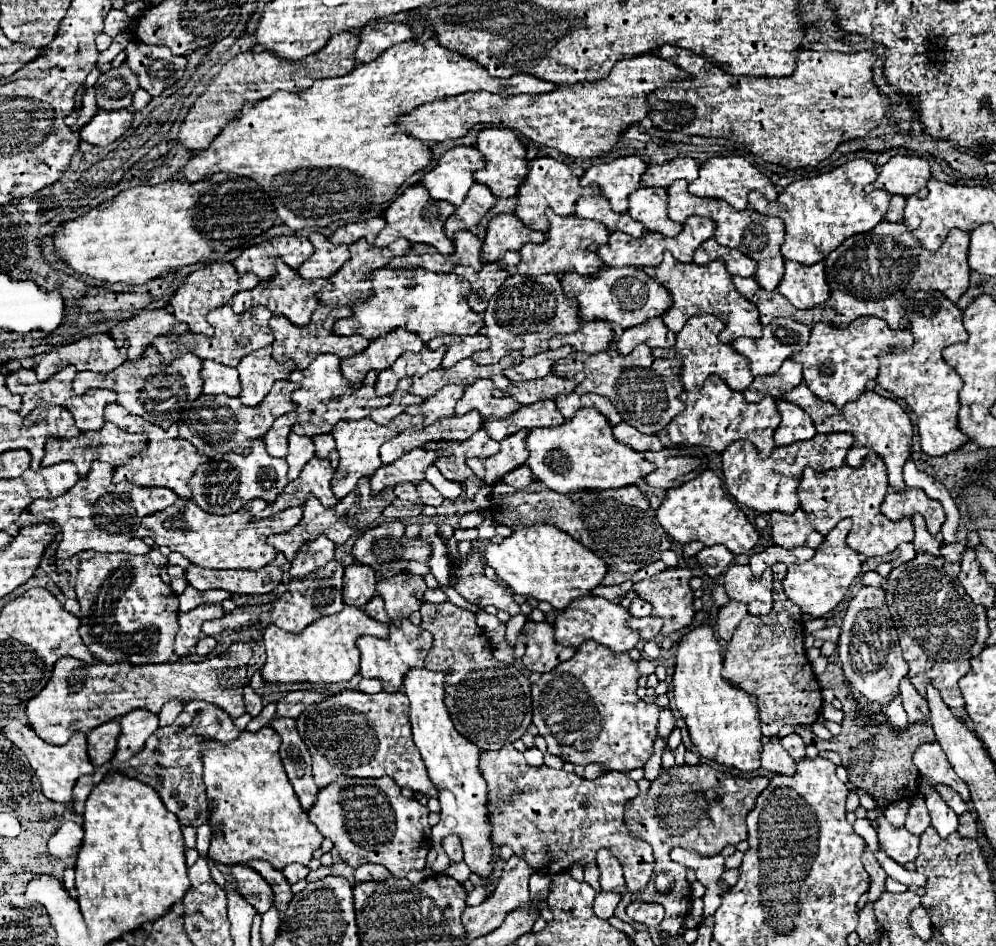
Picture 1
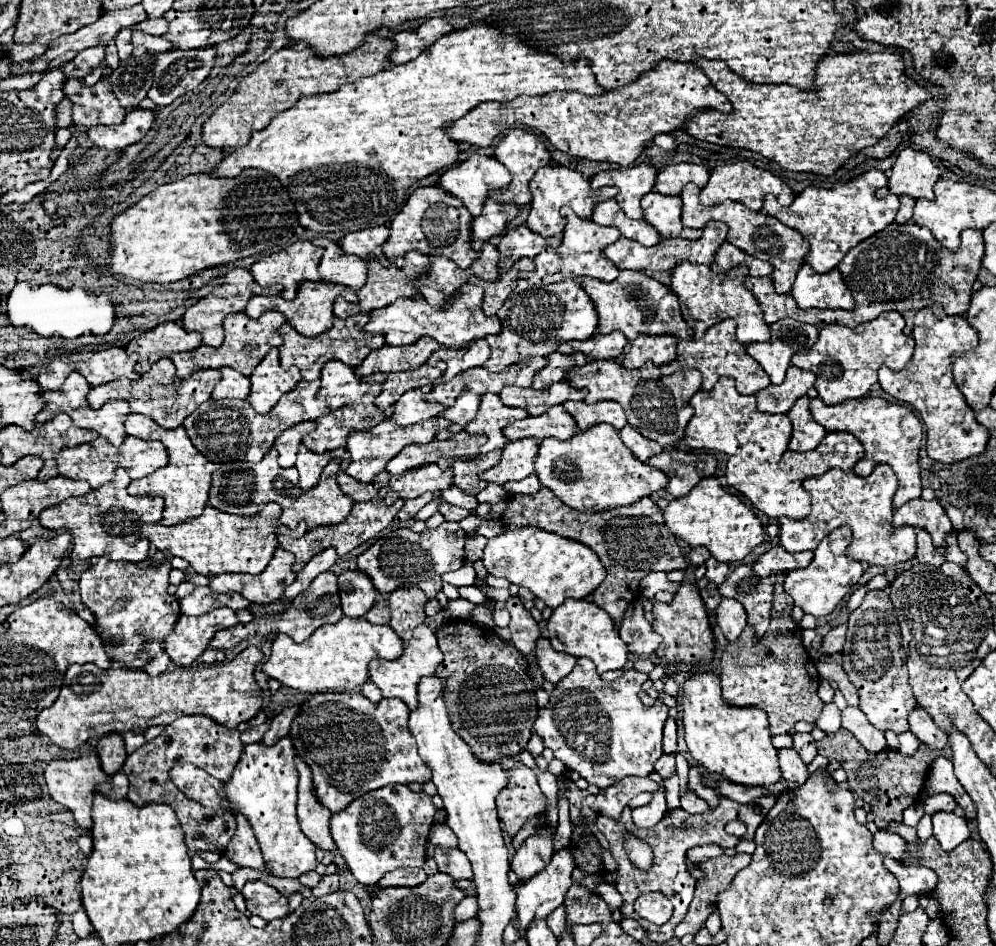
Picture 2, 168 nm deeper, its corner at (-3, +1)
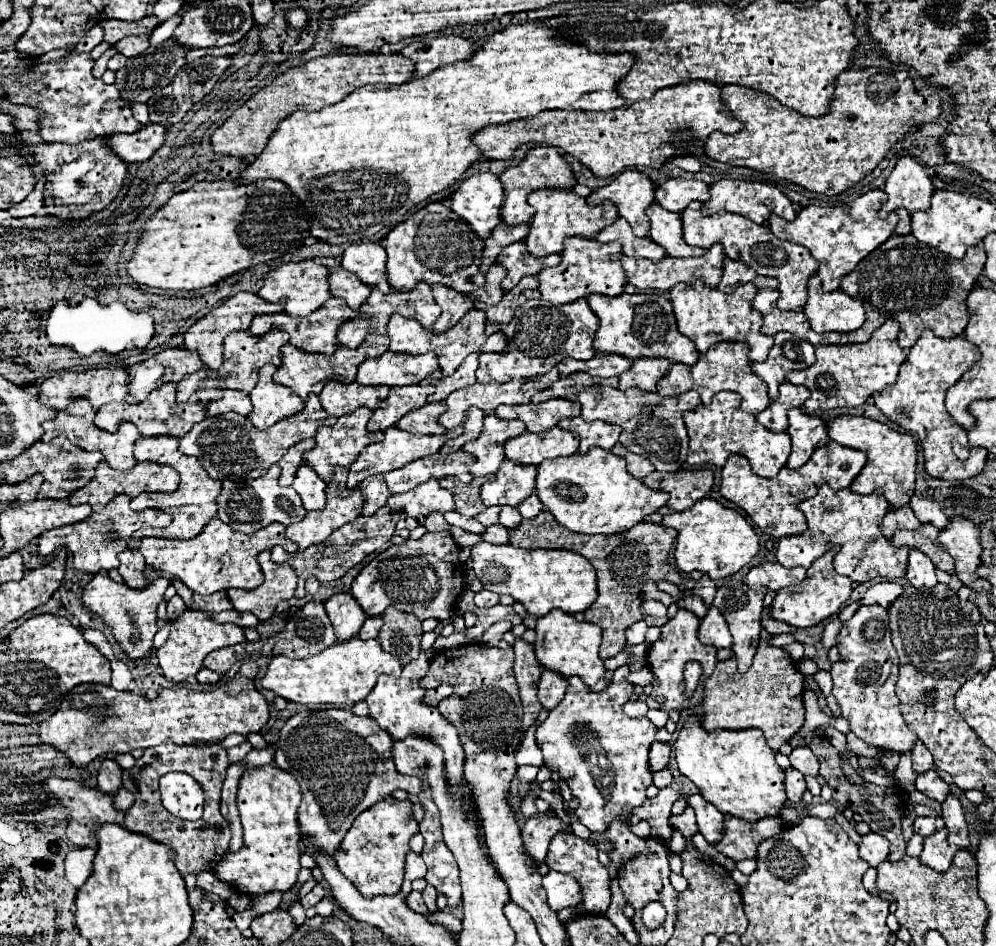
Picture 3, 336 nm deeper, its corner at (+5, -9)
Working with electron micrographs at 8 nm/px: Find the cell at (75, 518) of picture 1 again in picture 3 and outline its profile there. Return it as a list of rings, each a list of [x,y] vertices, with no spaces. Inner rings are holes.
[[[118,495],[114,497],[106,509],[102,513],[94,513],[86,523],[76,523],[70,527],[58,527],[58,529],[50,529],[46,533],[42,533],[38,537],[38,551],[40,555],[48,557],[54,553],[56,547],[66,547],[72,557],[74,557],[74,567],[86,573],[98,573],[102,569],[114,569],[118,567],[118,553],[126,549],[128,539],[132,537],[134,531],[146,527],[146,525],[154,525],[154,527],[164,527],[172,521],[172,517],[164,511],[158,509],[146,509],[142,513],[132,511],[130,509],[130,497],[128,495]]]

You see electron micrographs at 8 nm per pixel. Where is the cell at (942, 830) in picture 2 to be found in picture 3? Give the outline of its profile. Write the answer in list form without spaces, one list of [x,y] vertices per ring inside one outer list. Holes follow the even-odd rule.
[[[940,829],[934,835],[926,837],[924,839],[924,851],[920,855],[920,861],[926,867],[930,867],[930,869],[934,869],[938,873],[946,871],[952,865],[952,859],[954,859],[954,855],[958,851],[956,847],[950,847],[946,837],[948,837],[946,829]]]

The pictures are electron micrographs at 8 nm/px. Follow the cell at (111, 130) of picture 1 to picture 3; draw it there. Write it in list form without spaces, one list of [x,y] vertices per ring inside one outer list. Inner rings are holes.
[[[150,123],[142,127],[142,131],[108,137],[106,143],[110,143],[110,147],[114,147],[114,151],[118,151],[118,155],[122,155],[128,163],[144,163],[164,145],[164,139],[166,127]]]

